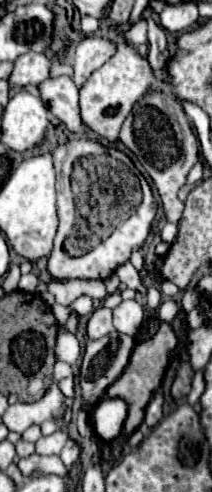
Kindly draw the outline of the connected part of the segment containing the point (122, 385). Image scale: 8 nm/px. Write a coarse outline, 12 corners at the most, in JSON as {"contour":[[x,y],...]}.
{"contour":[[170,324],[132,350],[108,398],[128,404],[124,432],[142,424],[144,408],[160,386],[176,350]]}

